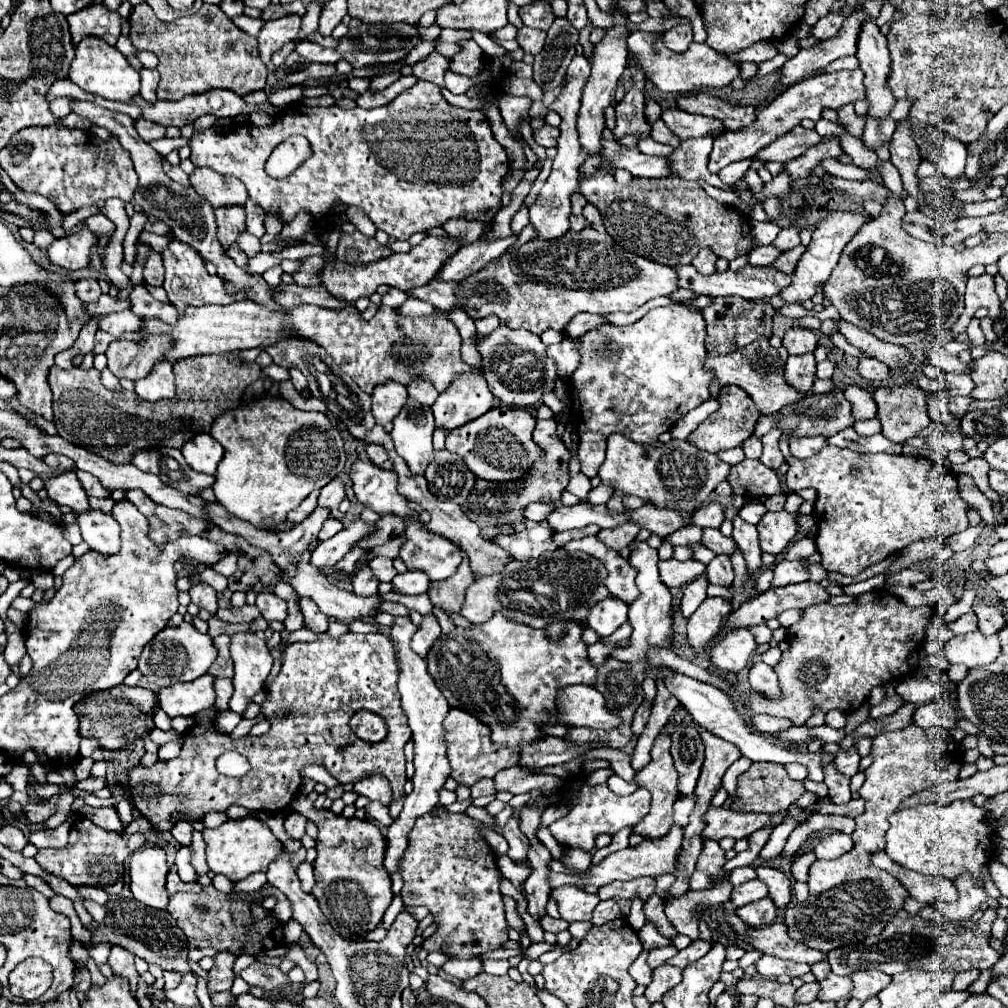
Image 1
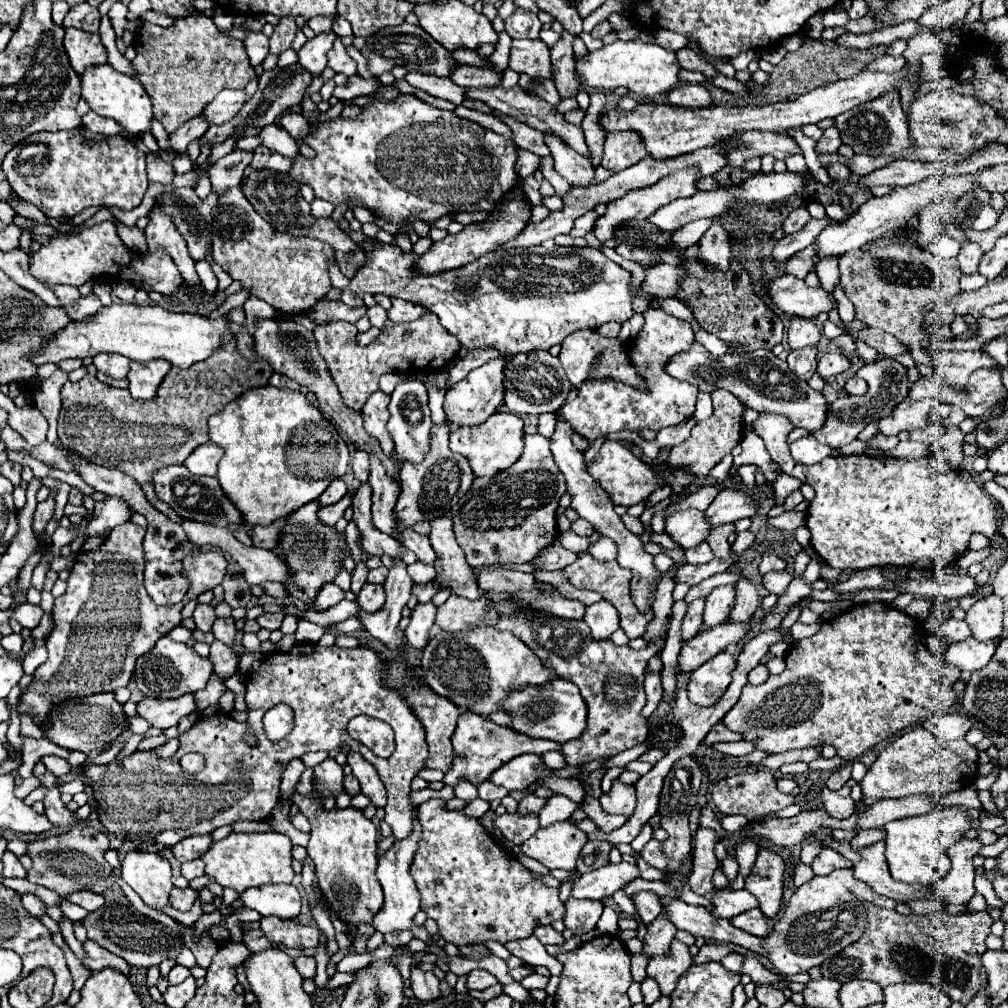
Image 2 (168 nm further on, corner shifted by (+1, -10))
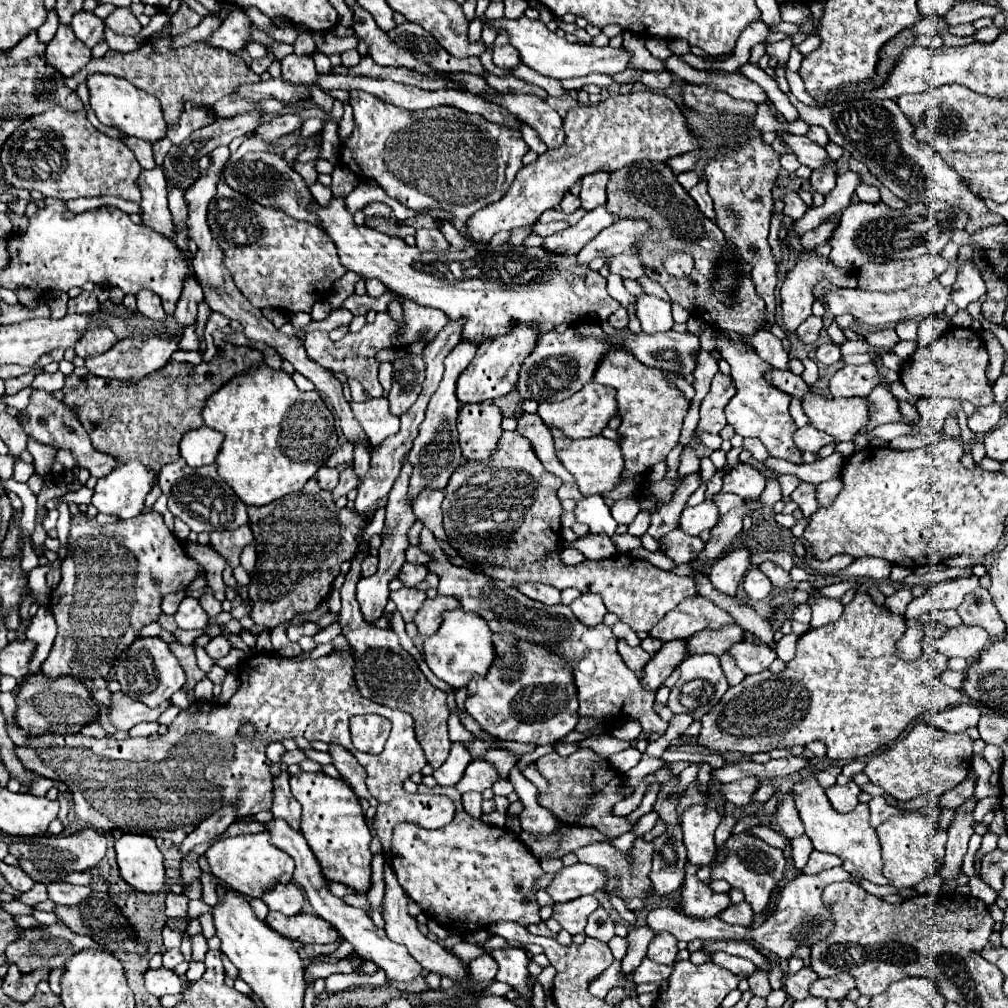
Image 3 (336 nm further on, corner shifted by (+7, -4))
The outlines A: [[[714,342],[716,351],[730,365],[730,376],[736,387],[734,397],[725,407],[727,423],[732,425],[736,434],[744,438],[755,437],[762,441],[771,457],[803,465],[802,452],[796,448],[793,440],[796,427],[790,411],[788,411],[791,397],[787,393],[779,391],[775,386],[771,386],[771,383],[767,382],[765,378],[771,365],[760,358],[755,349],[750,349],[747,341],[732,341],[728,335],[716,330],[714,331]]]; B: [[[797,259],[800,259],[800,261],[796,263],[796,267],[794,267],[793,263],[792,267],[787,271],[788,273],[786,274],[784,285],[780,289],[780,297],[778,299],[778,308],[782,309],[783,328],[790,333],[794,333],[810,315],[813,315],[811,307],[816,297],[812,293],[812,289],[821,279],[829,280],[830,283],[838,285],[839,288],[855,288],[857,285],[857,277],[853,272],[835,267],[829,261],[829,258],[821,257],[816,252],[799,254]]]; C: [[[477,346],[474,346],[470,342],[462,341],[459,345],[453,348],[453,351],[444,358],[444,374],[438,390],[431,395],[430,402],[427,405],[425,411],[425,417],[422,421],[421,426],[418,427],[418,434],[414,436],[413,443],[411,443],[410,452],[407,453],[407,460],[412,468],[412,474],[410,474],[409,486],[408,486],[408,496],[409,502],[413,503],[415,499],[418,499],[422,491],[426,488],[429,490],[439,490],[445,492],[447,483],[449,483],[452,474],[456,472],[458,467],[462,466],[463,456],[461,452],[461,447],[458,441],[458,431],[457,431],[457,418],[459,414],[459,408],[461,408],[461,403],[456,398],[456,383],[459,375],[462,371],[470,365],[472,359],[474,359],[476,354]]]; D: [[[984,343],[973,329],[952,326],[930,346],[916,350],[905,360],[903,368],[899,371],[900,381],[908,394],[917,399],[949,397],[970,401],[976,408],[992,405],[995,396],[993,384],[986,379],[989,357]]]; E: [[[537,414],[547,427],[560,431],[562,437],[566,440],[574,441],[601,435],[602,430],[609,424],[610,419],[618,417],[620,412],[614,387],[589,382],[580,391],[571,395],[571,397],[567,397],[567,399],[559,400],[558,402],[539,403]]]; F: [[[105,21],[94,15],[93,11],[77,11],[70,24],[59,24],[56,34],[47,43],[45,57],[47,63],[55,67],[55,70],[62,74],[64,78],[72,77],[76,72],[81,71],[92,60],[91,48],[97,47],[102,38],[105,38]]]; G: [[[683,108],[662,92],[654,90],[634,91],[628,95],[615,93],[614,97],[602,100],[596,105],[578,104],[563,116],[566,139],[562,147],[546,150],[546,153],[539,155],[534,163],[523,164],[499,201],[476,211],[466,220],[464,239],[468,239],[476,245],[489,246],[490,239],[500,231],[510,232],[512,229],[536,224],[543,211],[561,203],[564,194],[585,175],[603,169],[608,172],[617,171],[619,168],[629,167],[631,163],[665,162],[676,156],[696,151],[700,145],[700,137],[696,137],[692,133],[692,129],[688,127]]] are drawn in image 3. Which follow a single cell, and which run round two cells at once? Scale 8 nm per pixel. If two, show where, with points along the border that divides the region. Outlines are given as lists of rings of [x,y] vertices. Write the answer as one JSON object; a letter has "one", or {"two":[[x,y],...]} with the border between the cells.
{"A":"one","B":"one","C":"one","D":"one","E":"one","F":{"two":[[70,24],[69,27],[73,34],[80,41],[91,47]]},"G":"one"}

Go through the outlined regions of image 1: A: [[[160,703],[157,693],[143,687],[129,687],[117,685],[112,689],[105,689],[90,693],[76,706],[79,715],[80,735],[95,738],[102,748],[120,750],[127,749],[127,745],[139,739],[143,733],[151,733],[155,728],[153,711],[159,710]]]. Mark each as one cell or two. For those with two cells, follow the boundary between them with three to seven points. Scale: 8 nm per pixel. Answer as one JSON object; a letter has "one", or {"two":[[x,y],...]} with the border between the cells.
{"A":"one"}

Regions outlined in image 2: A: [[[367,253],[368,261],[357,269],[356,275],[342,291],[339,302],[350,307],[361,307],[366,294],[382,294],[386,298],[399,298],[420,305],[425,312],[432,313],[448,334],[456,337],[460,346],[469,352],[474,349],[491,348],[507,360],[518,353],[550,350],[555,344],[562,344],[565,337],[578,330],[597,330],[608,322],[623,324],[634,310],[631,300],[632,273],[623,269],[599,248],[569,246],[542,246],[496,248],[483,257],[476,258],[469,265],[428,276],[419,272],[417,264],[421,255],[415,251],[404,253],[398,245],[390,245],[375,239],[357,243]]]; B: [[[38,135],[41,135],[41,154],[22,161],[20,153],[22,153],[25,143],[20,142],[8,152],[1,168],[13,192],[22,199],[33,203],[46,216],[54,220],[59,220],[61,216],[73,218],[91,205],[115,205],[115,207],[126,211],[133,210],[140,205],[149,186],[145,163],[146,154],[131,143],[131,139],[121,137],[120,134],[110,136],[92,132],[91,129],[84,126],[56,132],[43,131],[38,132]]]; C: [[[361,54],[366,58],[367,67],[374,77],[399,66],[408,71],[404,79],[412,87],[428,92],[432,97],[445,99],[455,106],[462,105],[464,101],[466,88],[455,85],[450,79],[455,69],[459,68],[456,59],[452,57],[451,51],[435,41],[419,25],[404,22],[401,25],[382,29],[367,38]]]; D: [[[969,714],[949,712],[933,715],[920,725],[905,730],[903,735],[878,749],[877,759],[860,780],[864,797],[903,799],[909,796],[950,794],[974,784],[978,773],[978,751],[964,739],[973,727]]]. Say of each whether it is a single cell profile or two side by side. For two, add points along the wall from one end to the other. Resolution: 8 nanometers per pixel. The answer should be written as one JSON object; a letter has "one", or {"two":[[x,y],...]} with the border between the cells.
{"A":"one","B":"one","C":{"two":[[408,72],[416,70],[422,74],[435,74],[449,78]]},"D":{"two":[[921,725],[942,740],[950,741],[963,738]]}}

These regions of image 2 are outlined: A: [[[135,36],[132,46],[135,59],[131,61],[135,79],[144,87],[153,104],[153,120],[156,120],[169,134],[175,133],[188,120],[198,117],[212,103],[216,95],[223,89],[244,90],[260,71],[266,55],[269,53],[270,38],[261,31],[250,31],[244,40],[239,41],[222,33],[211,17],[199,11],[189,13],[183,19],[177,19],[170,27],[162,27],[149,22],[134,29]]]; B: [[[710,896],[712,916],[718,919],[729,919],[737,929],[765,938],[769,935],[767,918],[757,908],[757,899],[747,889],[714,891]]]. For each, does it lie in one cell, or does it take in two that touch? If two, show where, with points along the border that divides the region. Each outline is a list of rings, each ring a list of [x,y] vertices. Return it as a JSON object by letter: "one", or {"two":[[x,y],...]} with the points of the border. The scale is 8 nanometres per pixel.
{"A":{"two":[[243,41],[243,48],[248,61],[259,71]]},"B":{"two":[[756,908],[744,910],[729,919]]}}

